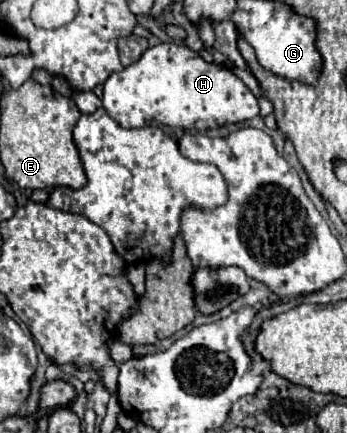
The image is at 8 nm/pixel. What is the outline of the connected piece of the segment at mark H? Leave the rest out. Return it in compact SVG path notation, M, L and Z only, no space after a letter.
M159 43L149 47L139 61L131 63L119 73L113 73L105 81L103 89L103 107L105 111L121 125L121 127L145 127L153 119L169 125L169 127L183 127L183 129L217 129L231 123L241 123L259 115L257 97L247 89L247 85L229 69L223 69L215 63L203 61L193 49L187 45L175 43Z

